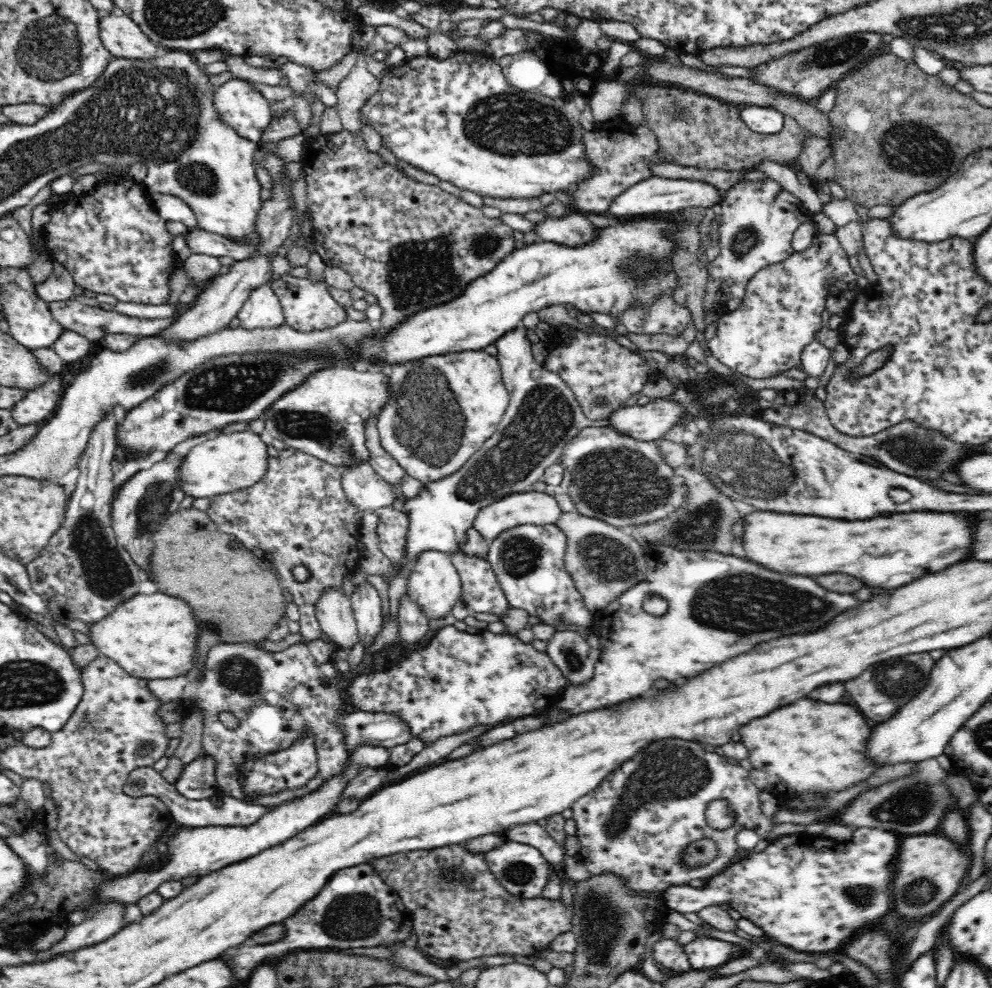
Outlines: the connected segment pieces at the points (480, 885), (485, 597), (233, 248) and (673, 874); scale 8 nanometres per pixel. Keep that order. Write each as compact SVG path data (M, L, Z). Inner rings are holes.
M449 844L431 851L406 851L372 859L369 865L386 884L399 895L403 906L412 916L412 925L417 934L417 946L432 959L448 965L460 964L474 958L486 956L534 956L548 951L548 946L558 934L571 929L571 907L566 909L560 901L562 884L556 872L540 897L523 899L506 890L498 876L488 867L486 854L482 850L473 852L466 844Z
M462 552L449 554L460 578L461 602L471 613L482 612L503 616L508 612L509 602L505 597L487 558L471 556Z
M198 226L189 229L185 234L185 240L190 254L206 254L218 258L231 256L236 261L243 261L255 251L255 246L239 245L224 235L202 230Z
M672 737L650 742L648 748L636 752L632 760L625 760L613 768L593 792L572 803L572 818L576 822L575 835L581 844L577 857L590 873L618 873L622 879L626 879L628 887L639 891L662 894L667 888L689 885L692 880L706 881L732 865L732 858L740 850L734 839L740 830L748 828L761 838L766 838L772 829L773 822L762 812L760 793L761 790L750 780L746 768L715 752L707 752L703 745ZM714 800L723 800L729 806L729 811L733 814L729 827L718 829L708 823L706 810L708 804ZM704 837L718 843L718 856L710 864L700 868L682 867L681 854L684 847Z

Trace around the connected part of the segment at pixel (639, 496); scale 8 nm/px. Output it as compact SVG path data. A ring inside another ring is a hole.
M608 426L583 428L562 451L560 464L563 466L563 479L559 484L560 488L566 488L566 494L574 503L576 513L605 521L620 529L662 520L668 513L682 508L686 485L684 479L675 475L674 470L662 460L657 445L654 441L634 440Z

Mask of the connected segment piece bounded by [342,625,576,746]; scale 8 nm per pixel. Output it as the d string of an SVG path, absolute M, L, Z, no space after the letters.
M448 625L432 634L425 643L404 648L396 660L370 673L356 675L342 691L346 711L383 712L399 716L408 727L411 738L419 738L430 746L440 738L458 736L476 726L494 728L524 717L536 715L558 701L572 684L545 652L524 644L516 635L458 631Z

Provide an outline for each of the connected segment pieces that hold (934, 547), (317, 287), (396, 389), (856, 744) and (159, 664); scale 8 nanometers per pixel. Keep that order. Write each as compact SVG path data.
M754 511L742 515L740 524L743 558L760 568L810 578L840 572L882 588L906 586L930 572L942 572L968 556L972 546L972 524L964 516L938 512L846 522Z
M282 274L278 280L270 283L270 286L281 302L281 308L285 315L285 323L296 330L306 332L322 330L333 327L348 318L344 308L327 291L328 284L326 282L312 283L307 278L296 278L291 275Z
M485 349L449 352L390 364L386 373L387 399L377 414L382 448L398 461L406 475L422 483L456 472L494 434L508 408L510 397L502 374L497 357Z
M814 698L796 700L788 708L778 708L758 720L750 720L750 724L744 724L740 728L742 744L750 750L750 762L753 768L764 770L768 774L767 782L777 787L782 784L788 788L783 790L790 798L792 794L804 792L804 790L844 790L850 784L856 784L872 774L872 768L864 764L864 744L870 734L870 728L860 712L856 712L852 706L846 704L824 704Z
M154 592L134 594L124 604L118 604L110 616L90 623L89 643L104 656L130 673L134 678L165 679L183 675L192 666L192 652L196 648L196 622L184 600Z

